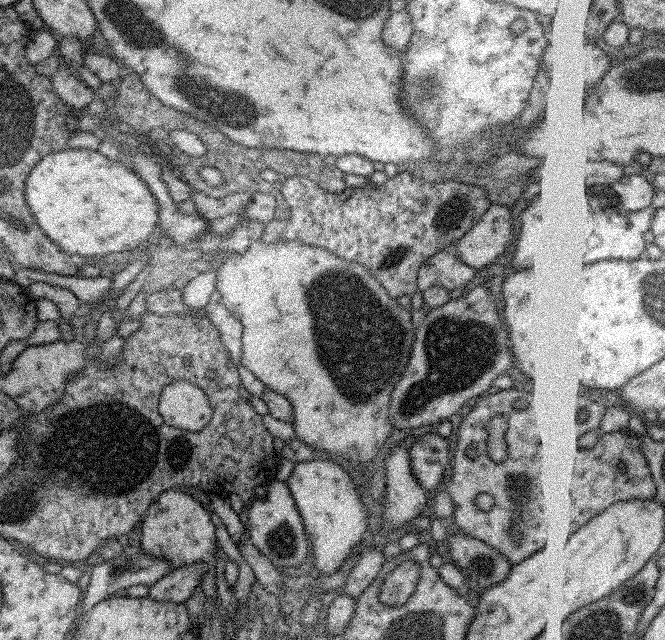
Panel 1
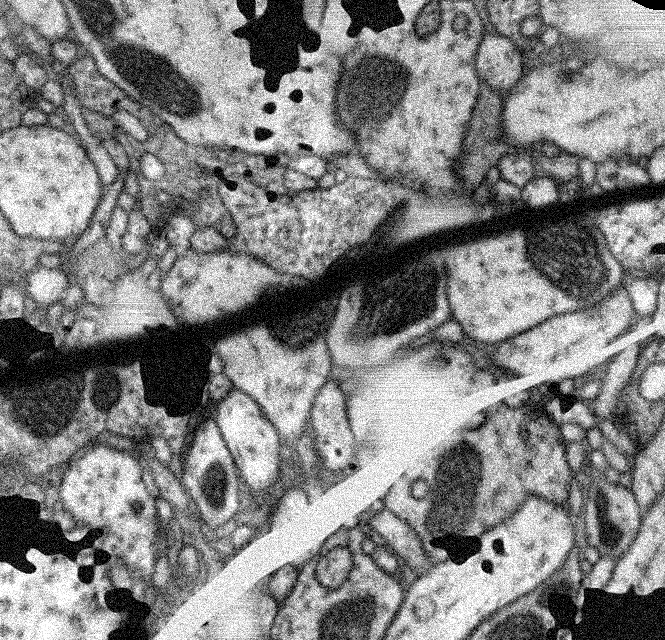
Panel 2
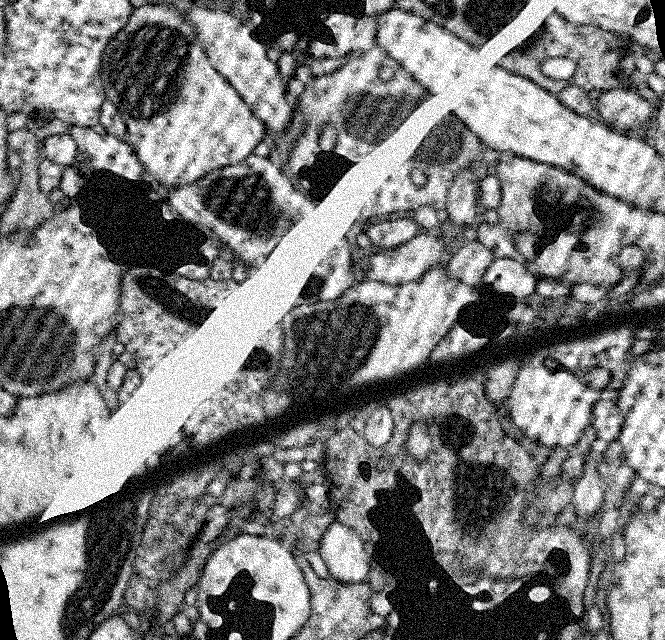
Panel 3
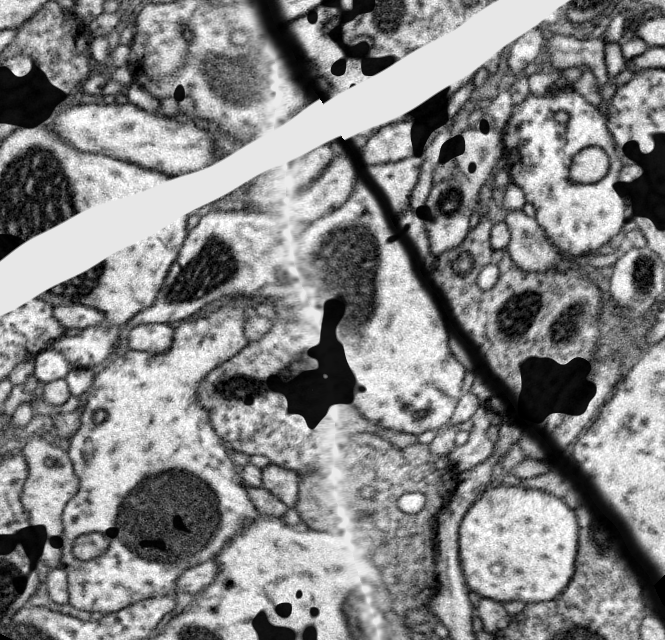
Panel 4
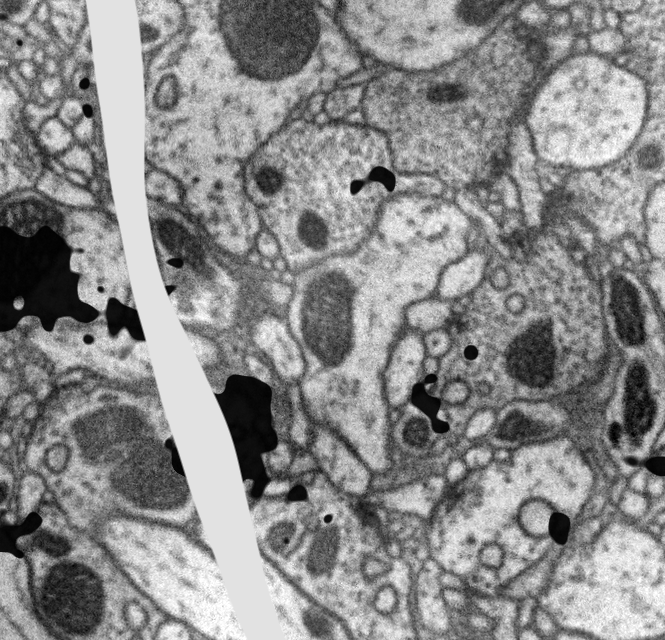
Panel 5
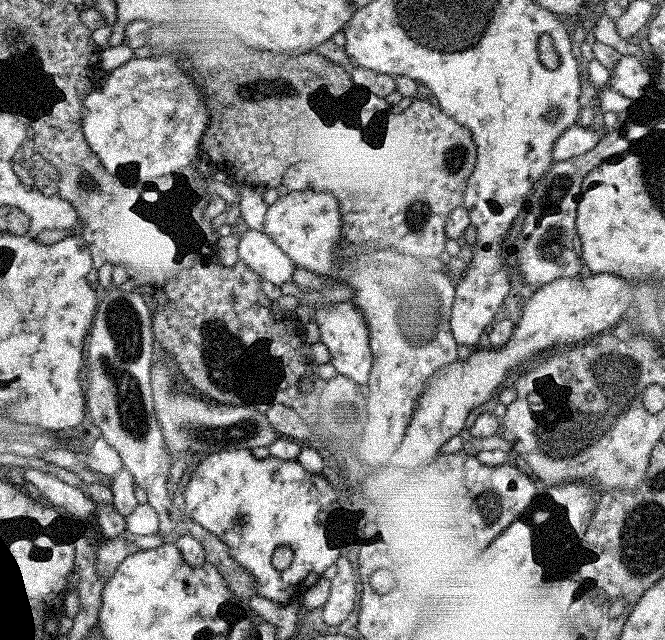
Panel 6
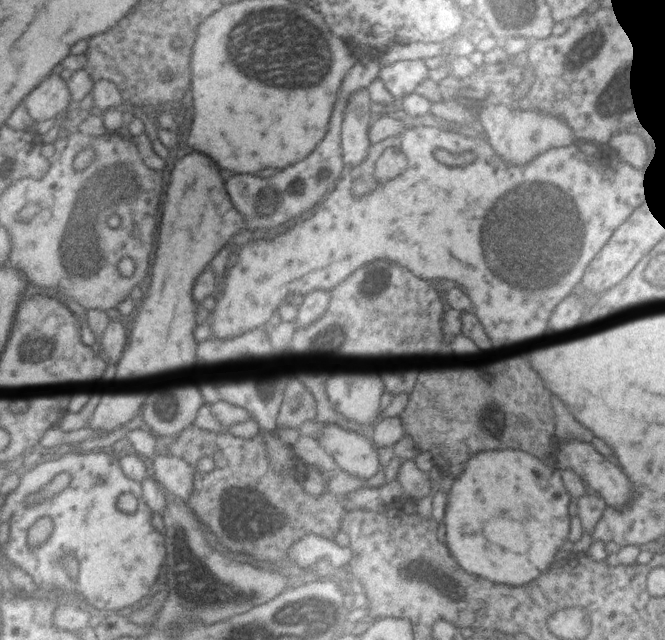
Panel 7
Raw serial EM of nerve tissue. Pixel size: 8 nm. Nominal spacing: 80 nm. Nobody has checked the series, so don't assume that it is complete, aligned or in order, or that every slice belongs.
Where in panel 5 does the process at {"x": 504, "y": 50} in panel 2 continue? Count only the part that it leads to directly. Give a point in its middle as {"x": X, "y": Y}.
{"x": 157, "y": 15}

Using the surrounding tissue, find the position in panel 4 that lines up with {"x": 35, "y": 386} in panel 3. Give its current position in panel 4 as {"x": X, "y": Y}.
{"x": 203, "y": 543}

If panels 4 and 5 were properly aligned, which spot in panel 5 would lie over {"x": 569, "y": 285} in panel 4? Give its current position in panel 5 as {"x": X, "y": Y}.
{"x": 569, "y": 399}

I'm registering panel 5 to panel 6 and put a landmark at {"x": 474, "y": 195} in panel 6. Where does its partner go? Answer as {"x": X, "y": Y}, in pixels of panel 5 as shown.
{"x": 253, "y": 226}

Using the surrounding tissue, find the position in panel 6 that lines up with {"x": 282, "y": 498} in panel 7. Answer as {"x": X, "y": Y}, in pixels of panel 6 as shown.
{"x": 232, "y": 325}

